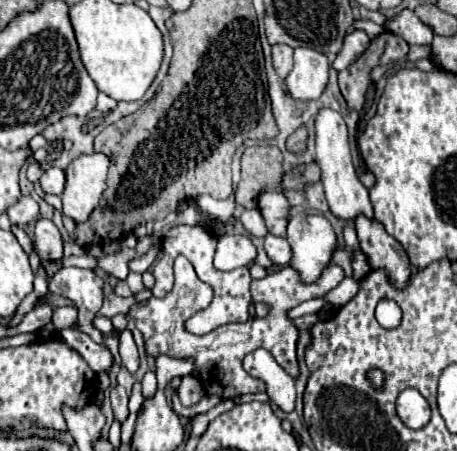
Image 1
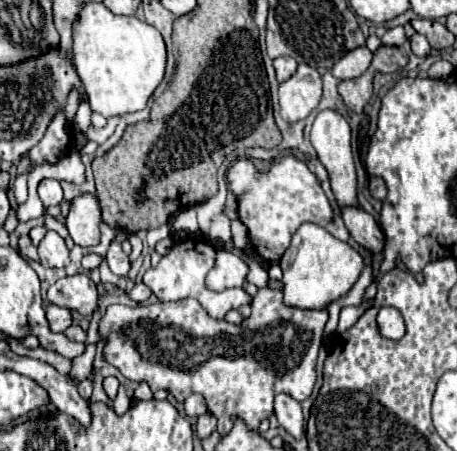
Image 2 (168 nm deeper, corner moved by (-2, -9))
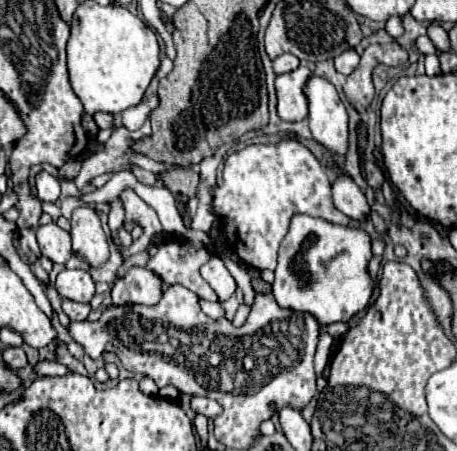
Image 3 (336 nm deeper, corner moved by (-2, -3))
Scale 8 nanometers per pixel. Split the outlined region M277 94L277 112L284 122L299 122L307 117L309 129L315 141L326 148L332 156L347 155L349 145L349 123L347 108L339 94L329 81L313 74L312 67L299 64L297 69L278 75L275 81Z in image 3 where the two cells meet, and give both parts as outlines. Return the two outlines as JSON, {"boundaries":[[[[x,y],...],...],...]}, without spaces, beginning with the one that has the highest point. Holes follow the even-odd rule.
{"boundaries":[[[[299,64],[297,69],[276,77],[277,112],[284,122],[299,122],[308,115],[306,85],[313,75],[312,67]]],[[[313,74],[305,93],[308,97],[307,119],[313,139],[332,156],[347,155],[349,116],[334,85]]]]}

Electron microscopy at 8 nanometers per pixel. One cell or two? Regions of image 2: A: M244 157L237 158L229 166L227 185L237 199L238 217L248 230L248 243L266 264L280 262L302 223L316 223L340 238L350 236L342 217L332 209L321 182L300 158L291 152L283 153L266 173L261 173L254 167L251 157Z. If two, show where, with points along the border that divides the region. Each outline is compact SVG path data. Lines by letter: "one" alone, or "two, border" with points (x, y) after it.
A: one

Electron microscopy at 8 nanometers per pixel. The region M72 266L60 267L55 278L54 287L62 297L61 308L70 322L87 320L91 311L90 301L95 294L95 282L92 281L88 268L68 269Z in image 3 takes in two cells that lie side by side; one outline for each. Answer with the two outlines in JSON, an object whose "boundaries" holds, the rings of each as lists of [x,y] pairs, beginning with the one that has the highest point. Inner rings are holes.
{"boundaries":[[[[72,266],[60,267],[55,278],[54,287],[62,298],[77,303],[89,303],[95,294],[95,282],[92,281],[88,268],[68,269]]],[[[62,298],[61,303],[62,311],[70,318],[70,322],[87,320],[87,317],[91,311],[91,304],[77,303],[65,298]]]]}

